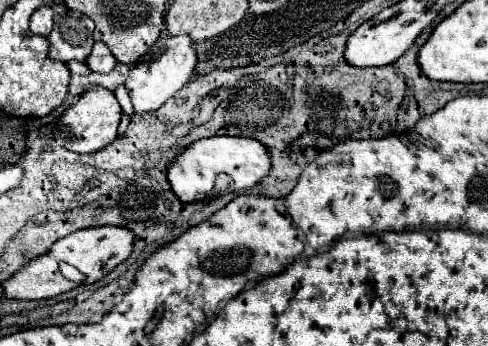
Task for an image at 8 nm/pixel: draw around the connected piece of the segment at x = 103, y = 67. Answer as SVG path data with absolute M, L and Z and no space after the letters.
M96 42L94 48L92 48L92 54L90 58L86 60L86 66L92 70L92 72L110 72L114 70L114 66L118 64L118 60L110 54L108 46L102 46L102 42Z

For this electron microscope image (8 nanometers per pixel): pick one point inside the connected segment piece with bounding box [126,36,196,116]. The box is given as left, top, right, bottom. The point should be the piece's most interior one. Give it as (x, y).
(150, 84)

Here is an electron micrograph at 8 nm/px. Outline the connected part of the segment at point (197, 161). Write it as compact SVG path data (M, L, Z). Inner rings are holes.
M212 136L206 140L194 142L190 148L186 148L170 166L168 166L168 180L182 198L182 202L206 202L214 198L214 188L216 188L216 178L218 174L228 174L232 178L232 184L228 186L230 192L234 190L246 190L262 182L270 174L270 150L256 138L248 136Z

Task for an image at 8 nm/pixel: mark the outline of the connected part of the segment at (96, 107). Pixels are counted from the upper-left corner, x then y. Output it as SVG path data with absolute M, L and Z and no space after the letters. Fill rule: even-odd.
M90 88L86 90L80 100L70 106L56 122L56 128L52 132L52 138L66 150L76 154L92 154L102 148L106 148L110 142L118 136L118 124L120 124L120 104L114 98L114 92L106 88Z

